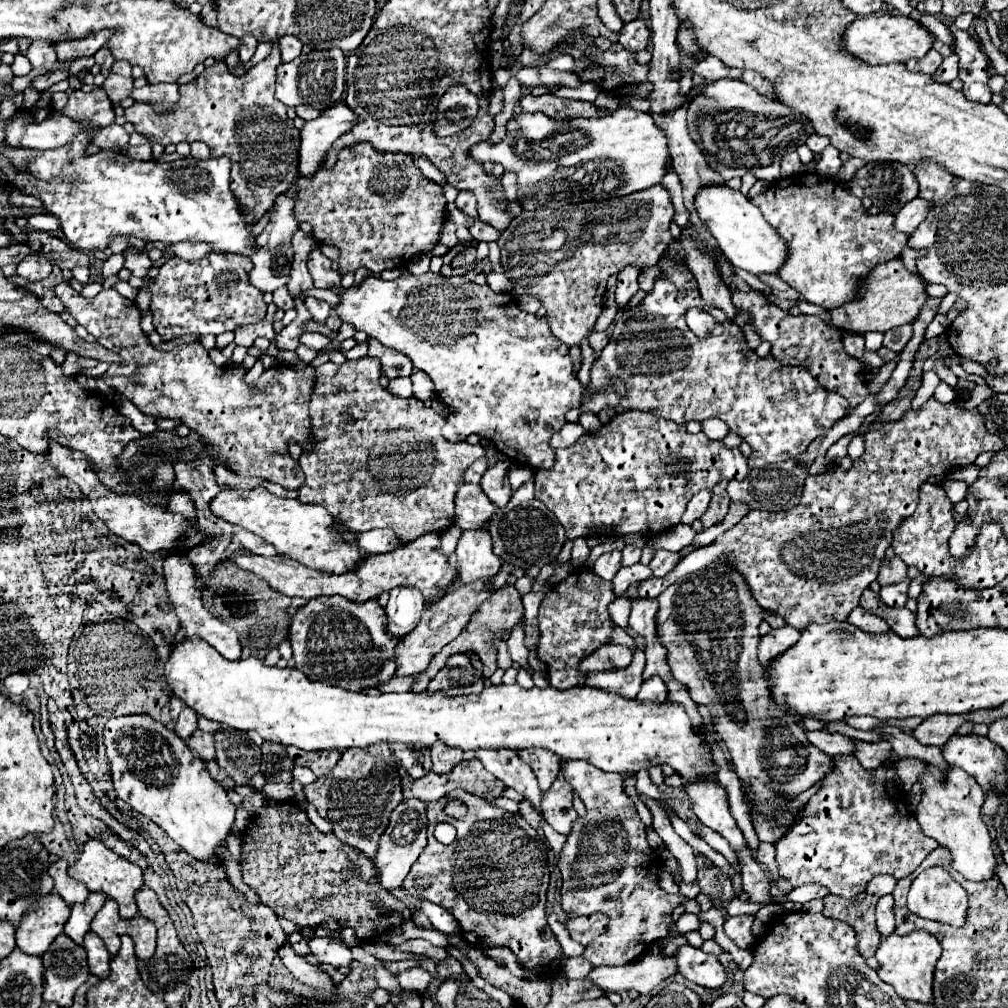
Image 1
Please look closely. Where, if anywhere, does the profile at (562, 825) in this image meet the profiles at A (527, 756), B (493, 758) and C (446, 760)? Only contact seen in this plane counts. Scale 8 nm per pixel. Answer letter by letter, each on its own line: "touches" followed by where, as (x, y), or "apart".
A: touches (555, 777)
B: touches (541, 801)
C: apart

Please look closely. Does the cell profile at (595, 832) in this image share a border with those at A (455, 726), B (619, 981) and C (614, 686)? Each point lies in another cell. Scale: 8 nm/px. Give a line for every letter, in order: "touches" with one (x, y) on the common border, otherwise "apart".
A: touches (595, 767)
B: touches (627, 961)
C: apart

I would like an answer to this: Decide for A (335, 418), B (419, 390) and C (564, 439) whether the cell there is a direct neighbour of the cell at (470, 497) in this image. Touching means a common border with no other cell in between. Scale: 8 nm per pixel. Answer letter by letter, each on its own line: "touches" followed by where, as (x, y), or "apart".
A: touches (454, 502)
B: apart
C: apart

